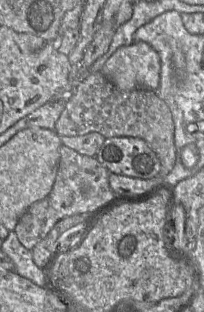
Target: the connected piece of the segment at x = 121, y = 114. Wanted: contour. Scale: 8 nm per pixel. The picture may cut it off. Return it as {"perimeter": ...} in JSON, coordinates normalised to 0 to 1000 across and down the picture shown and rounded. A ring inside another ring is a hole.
{"perimeter":[[[436,231],[382,263],[324,317],[324,337],[275,391],[265,420],[289,436],[402,436],[441,423],[475,423],[515,442],[598,436],[686,442],[730,465],[779,506],[789,522],[779,564],[794,574],[848,542],[868,503],[853,462],[853,391],[819,333],[750,288],[583,288],[495,231]]]}

